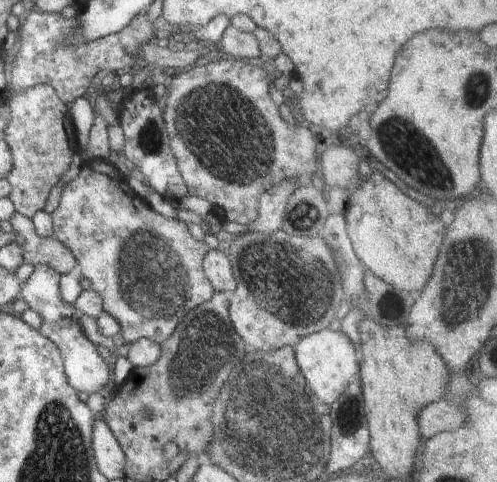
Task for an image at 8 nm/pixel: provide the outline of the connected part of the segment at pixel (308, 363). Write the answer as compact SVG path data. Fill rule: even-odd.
M322 330L322 332L305 336L294 346L294 352L306 384L310 386L310 390L317 399L322 400L326 405L336 402L336 398L344 392L344 388L361 369L361 360L358 360L359 350L354 352L354 344L350 344L342 332Z

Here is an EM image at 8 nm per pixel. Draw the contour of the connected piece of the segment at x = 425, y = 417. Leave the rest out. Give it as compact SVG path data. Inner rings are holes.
M436 400L421 410L418 418L420 434L429 439L444 431L455 431L466 424L466 412L456 400Z

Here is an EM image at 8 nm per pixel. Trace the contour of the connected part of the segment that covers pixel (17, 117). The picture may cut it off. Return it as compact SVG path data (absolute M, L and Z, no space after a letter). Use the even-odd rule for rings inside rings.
M36 84L22 92L9 92L6 102L10 108L10 119L4 130L4 140L13 156L12 170L7 176L11 186L7 196L15 212L32 218L38 211L44 211L52 187L70 168L72 156L77 152L77 140L66 105L52 86Z

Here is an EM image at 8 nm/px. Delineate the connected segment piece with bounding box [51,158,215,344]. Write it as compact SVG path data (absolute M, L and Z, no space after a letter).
M97 158L84 162L78 177L62 190L58 208L51 216L53 236L72 252L77 273L91 282L91 289L103 300L103 312L118 321L128 343L142 338L164 342L190 310L214 296L215 290L202 270L202 261L209 251L206 242L196 240L187 223L162 216L136 196L112 162Z

